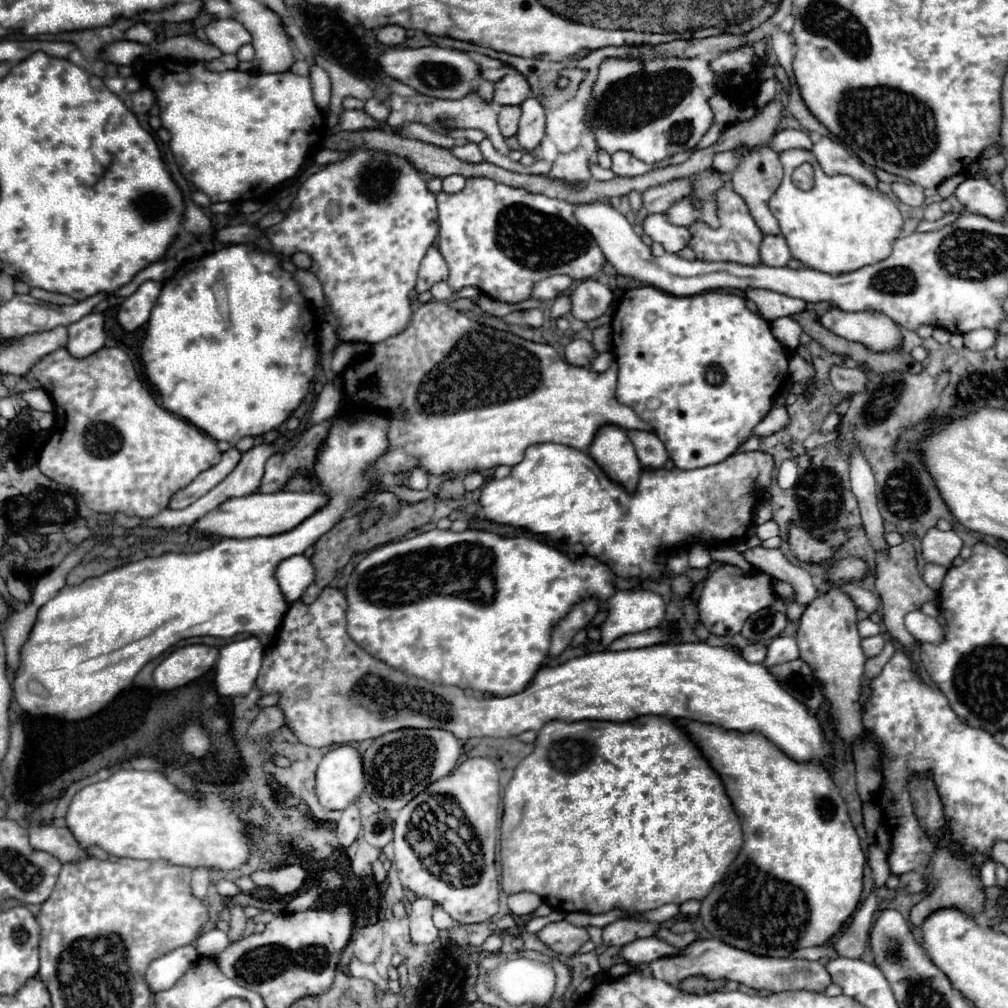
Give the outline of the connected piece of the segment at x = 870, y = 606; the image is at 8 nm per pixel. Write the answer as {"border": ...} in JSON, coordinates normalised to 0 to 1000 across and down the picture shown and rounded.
{"border":[[[843,578],[843,580],[837,580],[837,586],[845,592],[845,596],[849,598],[849,602],[855,604],[855,606],[859,606],[861,610],[871,604],[871,592],[867,588],[863,588],[863,586],[859,586],[857,582]]]}

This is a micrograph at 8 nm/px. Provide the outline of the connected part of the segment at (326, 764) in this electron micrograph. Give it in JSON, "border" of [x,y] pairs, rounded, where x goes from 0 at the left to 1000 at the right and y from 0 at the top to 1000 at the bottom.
{"border":[[[347,739],[325,745],[313,765],[313,789],[323,803],[343,803],[363,781],[359,747]]]}

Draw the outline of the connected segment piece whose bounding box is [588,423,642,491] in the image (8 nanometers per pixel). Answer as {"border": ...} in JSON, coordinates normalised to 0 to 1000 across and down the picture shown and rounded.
{"border":[[[607,420],[597,422],[591,428],[583,449],[587,451],[587,455],[591,455],[591,459],[595,459],[595,463],[607,477],[615,479],[623,487],[631,483],[637,463],[631,453],[631,445],[617,424]]]}

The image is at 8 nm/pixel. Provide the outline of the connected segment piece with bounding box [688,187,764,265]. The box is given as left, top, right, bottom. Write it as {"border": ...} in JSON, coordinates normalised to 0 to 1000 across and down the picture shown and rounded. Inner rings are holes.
{"border":[[[716,186],[712,189],[712,213],[714,213],[714,225],[712,227],[704,227],[700,221],[688,221],[683,225],[687,229],[687,241],[683,241],[683,245],[690,251],[690,257],[696,257],[696,259],[728,259],[728,261],[737,263],[753,262],[755,259],[752,242],[755,241],[758,233],[750,225],[746,213],[742,211],[738,197],[734,197],[734,193],[730,193],[726,189],[726,186]],[[748,236],[752,237],[750,244],[748,243]],[[734,239],[747,240],[747,244],[740,246],[737,254],[734,253],[734,250],[730,254],[730,241],[734,241]]]}

